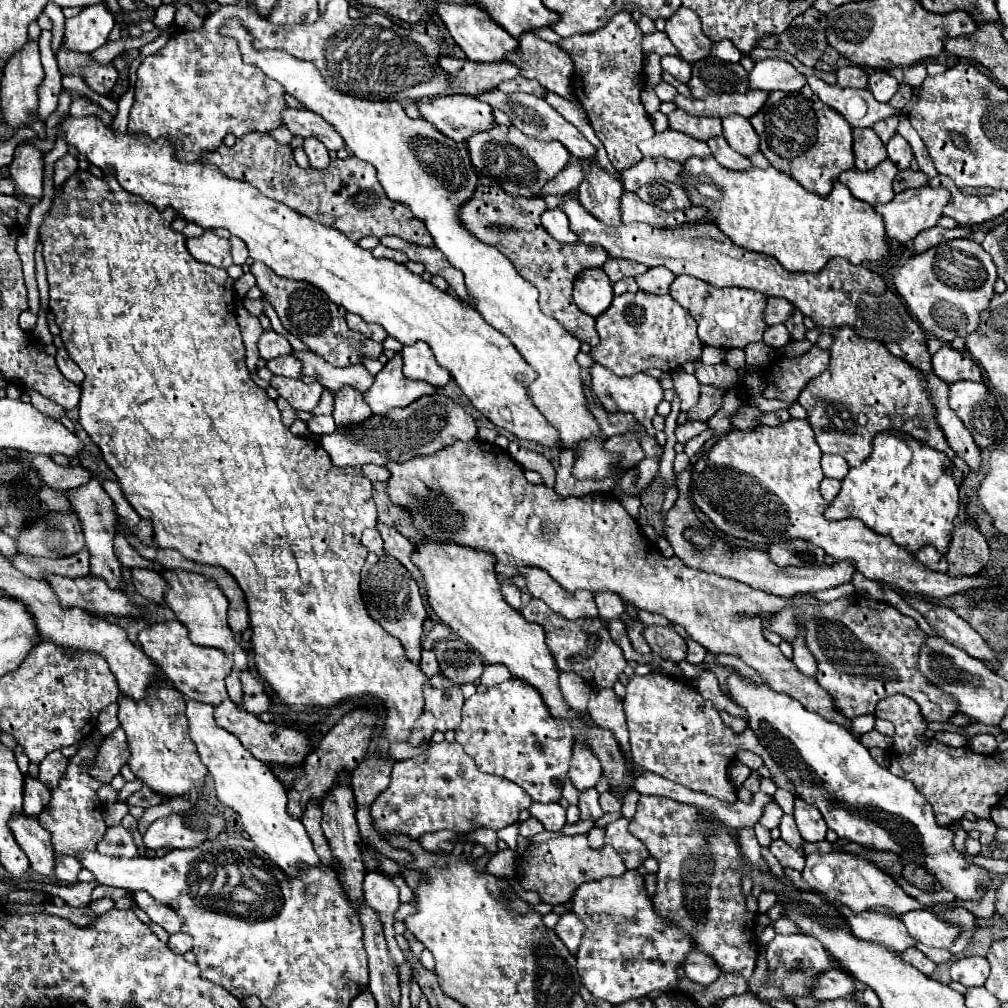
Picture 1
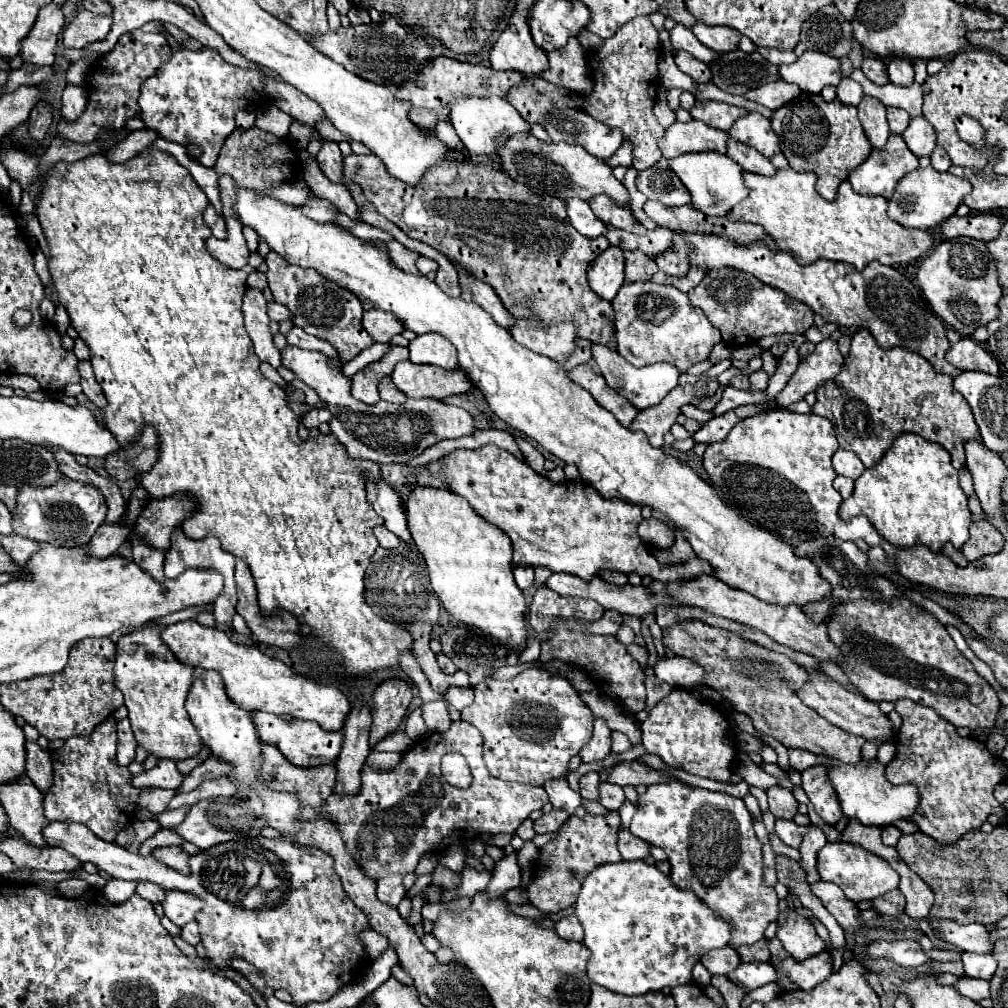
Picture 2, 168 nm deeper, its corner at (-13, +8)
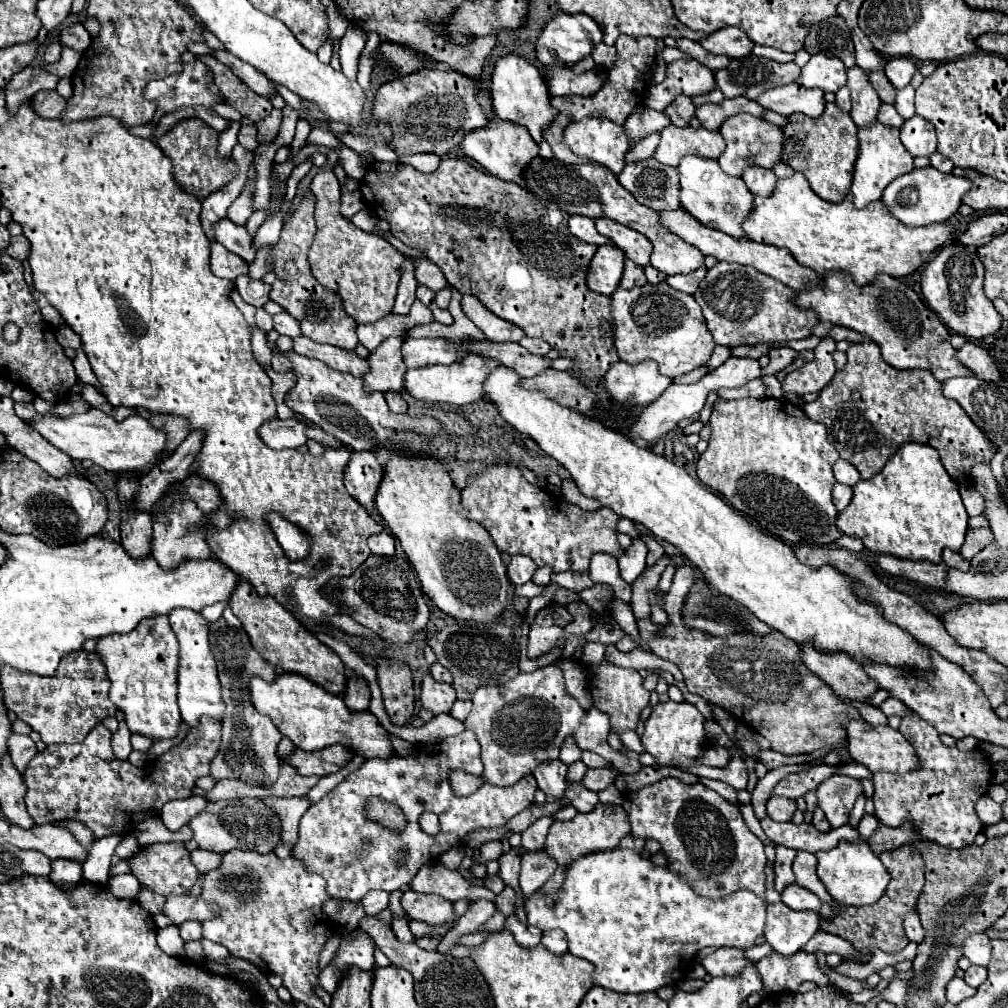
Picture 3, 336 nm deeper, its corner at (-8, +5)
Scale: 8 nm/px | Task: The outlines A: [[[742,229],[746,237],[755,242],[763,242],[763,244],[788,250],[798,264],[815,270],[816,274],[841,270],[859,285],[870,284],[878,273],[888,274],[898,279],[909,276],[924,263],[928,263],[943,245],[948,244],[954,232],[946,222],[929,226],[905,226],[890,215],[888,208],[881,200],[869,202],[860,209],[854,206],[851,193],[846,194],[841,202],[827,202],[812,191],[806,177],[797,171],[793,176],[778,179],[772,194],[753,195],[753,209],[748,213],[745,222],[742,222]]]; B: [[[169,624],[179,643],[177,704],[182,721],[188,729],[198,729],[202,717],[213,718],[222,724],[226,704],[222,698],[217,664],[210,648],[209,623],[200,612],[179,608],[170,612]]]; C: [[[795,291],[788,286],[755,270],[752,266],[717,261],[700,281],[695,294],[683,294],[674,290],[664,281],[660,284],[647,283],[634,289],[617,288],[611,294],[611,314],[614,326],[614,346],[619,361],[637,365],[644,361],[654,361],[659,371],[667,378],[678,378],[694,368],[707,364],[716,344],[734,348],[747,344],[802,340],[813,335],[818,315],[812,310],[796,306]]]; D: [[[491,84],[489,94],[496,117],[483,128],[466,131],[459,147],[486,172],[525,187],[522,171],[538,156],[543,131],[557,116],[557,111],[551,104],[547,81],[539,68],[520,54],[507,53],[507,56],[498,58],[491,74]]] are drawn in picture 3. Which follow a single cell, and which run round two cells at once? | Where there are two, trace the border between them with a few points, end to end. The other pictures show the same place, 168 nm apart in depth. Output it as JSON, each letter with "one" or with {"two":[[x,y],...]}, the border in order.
{"A":"one","B":"one","C":{"two":[[693,294],[693,298],[701,310],[705,324],[715,344]]},"D":{"two":[[496,116],[523,125],[537,143]]}}

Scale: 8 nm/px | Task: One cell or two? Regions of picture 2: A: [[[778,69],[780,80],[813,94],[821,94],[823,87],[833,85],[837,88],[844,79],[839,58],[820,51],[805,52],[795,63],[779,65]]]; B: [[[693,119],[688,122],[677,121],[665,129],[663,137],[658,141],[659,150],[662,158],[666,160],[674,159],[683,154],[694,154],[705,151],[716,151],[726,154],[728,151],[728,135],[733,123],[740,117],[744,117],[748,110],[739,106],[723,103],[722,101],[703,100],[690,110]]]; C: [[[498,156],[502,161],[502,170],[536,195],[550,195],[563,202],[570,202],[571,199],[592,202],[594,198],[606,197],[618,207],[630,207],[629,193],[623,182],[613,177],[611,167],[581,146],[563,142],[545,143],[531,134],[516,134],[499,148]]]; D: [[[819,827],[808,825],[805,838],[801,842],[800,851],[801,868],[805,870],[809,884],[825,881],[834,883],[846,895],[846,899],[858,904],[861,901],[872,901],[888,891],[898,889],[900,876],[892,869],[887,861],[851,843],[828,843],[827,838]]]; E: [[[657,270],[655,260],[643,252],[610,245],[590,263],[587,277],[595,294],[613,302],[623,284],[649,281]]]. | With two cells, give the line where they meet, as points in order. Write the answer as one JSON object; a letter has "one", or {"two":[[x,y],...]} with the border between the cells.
{"A":"one","B":{"two":[[693,119],[701,120],[714,128],[727,132]]},"C":"one","D":{"two":[[827,843],[817,852],[816,856],[816,869],[820,879]]},"E":{"two":[[624,250],[623,273],[626,281]]}}

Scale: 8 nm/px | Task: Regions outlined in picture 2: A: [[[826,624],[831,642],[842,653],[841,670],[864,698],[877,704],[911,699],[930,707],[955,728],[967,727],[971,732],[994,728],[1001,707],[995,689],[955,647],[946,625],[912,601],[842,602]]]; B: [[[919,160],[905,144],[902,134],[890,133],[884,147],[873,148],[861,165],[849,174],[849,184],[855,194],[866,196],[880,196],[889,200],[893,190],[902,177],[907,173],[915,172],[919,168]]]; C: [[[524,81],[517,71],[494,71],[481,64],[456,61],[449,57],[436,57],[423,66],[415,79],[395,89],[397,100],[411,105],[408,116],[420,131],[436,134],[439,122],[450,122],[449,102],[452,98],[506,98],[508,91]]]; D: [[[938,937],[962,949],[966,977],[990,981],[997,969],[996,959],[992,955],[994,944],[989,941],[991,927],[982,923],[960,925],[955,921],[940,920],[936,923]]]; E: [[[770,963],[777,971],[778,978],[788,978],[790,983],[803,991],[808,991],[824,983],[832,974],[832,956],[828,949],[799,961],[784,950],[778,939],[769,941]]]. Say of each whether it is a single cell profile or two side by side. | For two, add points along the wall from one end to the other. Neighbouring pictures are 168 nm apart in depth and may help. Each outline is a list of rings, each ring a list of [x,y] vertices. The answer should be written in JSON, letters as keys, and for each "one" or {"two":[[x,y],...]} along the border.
{"A":"one","B":"one","C":"one","D":{"two":[[964,952],[978,954],[991,954]]},"E":"one"}

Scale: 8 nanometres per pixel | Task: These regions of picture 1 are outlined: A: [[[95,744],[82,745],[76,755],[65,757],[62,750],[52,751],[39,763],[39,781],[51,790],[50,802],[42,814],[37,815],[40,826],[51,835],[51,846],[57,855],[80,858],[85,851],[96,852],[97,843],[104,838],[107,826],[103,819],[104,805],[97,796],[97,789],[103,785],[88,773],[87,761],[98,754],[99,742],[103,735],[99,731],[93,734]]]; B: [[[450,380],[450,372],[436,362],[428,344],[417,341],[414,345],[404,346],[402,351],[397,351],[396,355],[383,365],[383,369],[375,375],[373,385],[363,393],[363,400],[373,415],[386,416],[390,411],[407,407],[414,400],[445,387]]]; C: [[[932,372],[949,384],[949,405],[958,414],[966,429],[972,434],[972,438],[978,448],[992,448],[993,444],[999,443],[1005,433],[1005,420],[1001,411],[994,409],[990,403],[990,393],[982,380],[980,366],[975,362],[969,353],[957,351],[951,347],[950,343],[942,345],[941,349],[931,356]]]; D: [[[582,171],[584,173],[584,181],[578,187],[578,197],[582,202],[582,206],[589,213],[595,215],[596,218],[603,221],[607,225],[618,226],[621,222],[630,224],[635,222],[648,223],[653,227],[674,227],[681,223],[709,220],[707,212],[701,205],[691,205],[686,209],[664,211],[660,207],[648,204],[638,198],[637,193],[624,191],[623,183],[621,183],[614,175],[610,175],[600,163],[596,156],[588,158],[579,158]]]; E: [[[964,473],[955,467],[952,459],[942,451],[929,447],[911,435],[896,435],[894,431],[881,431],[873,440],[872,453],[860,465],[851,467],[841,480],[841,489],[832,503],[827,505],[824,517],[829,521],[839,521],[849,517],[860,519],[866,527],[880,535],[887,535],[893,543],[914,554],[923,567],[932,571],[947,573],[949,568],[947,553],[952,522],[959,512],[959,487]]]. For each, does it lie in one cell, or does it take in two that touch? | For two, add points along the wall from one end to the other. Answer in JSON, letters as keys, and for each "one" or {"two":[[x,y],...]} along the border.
{"A":{"two":[[69,759],[65,773],[59,779],[57,786],[51,790]]},"B":{"two":[[401,351],[402,372],[408,378],[425,381],[438,388]]},"C":{"two":[[979,381],[963,379],[955,380],[949,384]]},"D":{"two":[[623,190],[618,199],[618,213],[621,221]]},"E":{"two":[[913,553],[924,544],[931,544],[944,554]]}}

